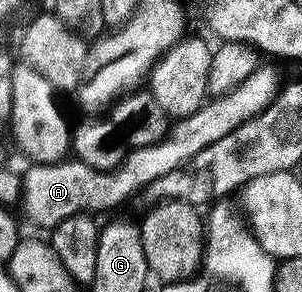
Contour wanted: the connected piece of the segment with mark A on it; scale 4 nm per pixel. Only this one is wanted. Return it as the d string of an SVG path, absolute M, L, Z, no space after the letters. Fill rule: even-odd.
M267 64L260 65L259 69L253 72L253 76L246 78L240 86L208 101L188 118L178 119L170 127L169 135L156 146L136 146L128 149L122 165L112 174L89 168L83 160L64 160L53 165L32 165L27 178L25 174L21 182L23 214L33 225L51 232L55 226L80 210L109 210L119 205L129 194L137 190L144 191L150 182L157 180L165 172L179 169L184 162L191 161L191 158L197 156L206 146L221 140L221 136L229 136L229 132L245 124L250 118L258 116L274 101L280 90L278 72L270 70Z

